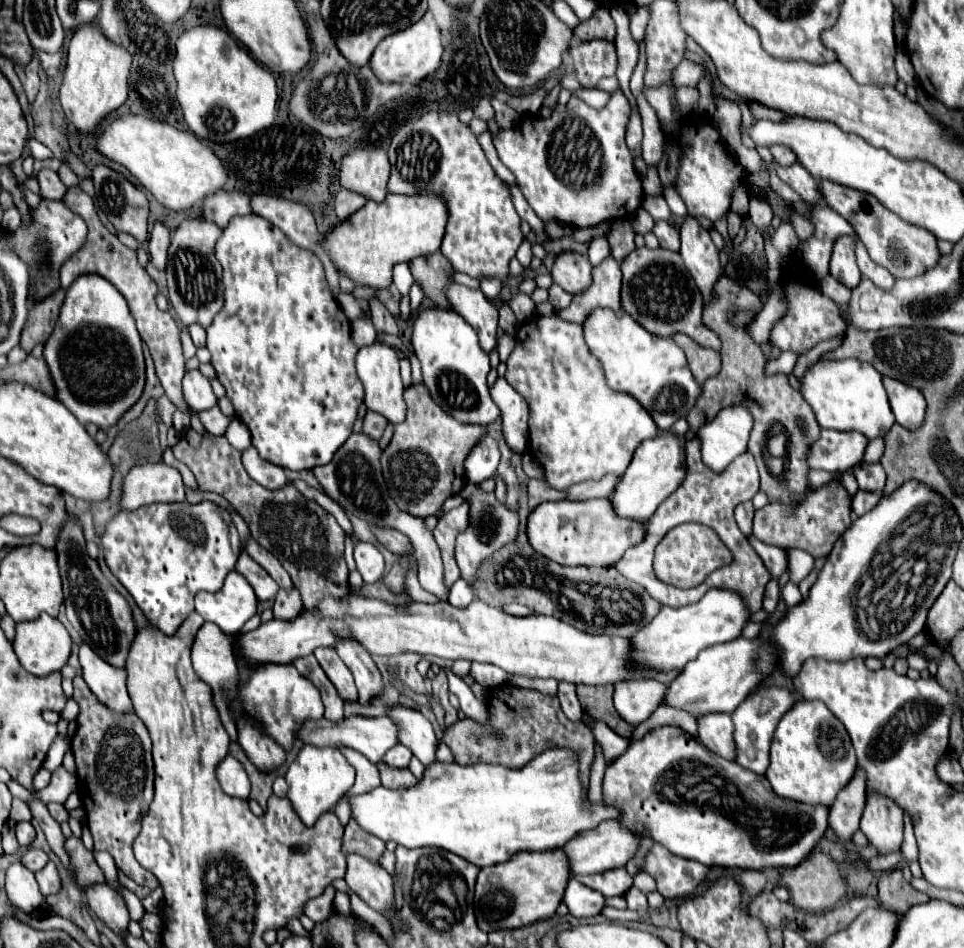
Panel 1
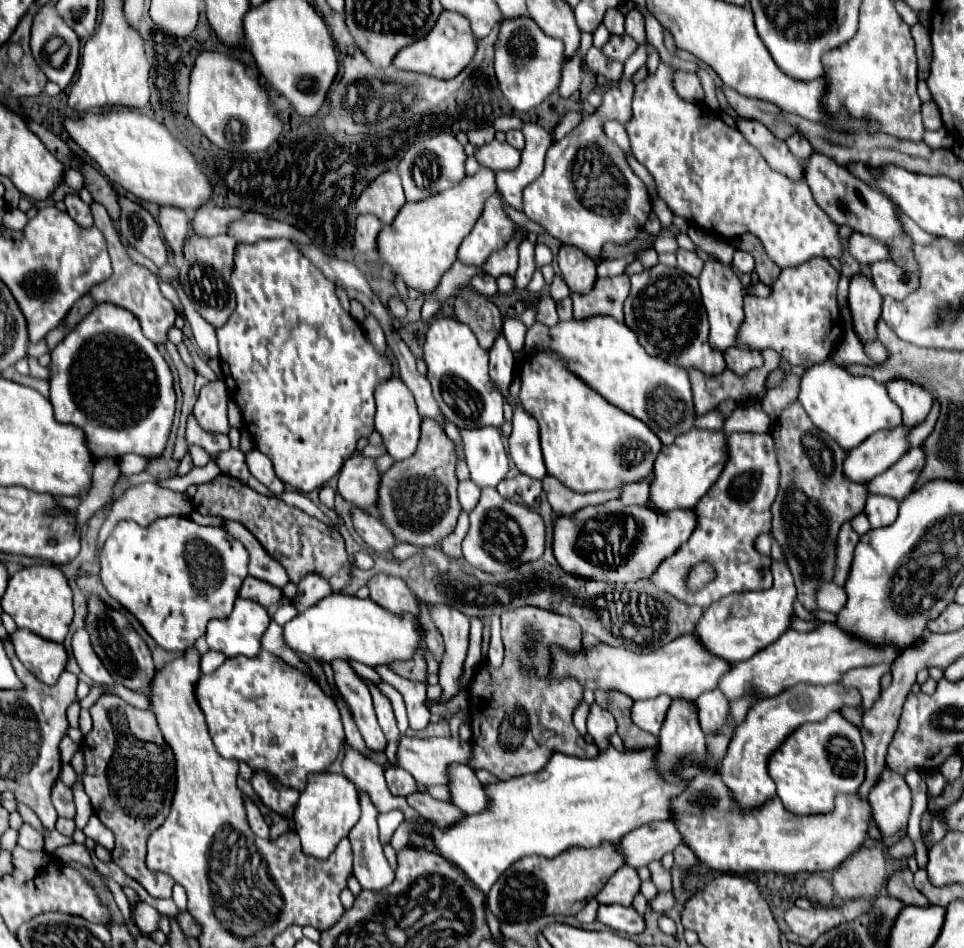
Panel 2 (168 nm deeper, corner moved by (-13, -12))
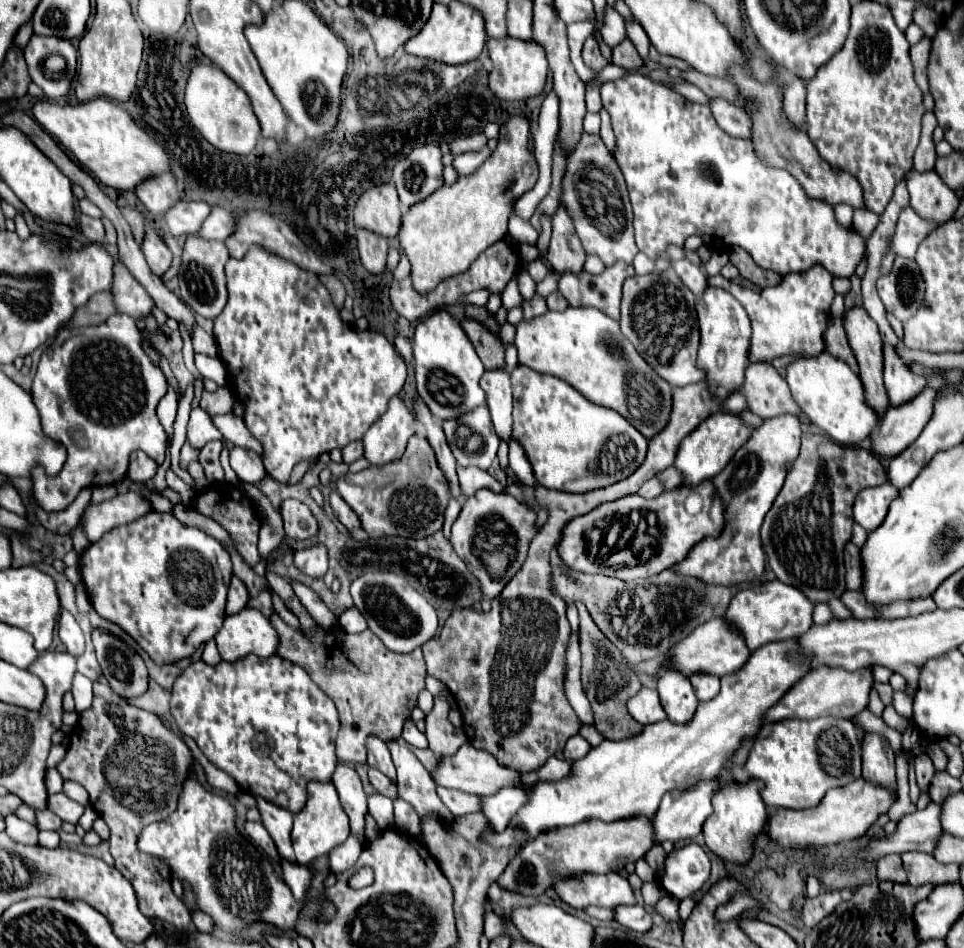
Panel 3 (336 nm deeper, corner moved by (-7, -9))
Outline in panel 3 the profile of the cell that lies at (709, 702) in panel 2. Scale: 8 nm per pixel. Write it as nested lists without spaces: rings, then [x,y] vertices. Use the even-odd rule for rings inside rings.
[[[694,676],[694,680],[690,680],[690,682],[692,682],[694,694],[700,702],[708,702],[720,692],[720,678],[716,678],[716,676]]]

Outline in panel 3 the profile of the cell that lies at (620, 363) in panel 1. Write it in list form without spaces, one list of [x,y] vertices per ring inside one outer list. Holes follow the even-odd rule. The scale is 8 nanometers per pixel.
[[[566,308],[564,312],[546,312],[544,316],[522,320],[516,326],[516,348],[518,360],[524,366],[530,366],[536,372],[552,374],[560,380],[566,380],[582,396],[594,404],[602,404],[620,412],[634,428],[638,428],[646,438],[660,434],[672,412],[672,386],[660,378],[648,362],[634,350],[630,340],[620,332],[620,324],[596,308]]]

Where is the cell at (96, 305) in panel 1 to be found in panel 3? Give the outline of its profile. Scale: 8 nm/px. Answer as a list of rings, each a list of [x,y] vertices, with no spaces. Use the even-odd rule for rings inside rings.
[[[114,314],[96,326],[68,332],[64,340],[56,338],[54,348],[44,350],[32,384],[32,400],[40,412],[42,430],[46,432],[46,436],[66,446],[68,460],[62,472],[54,478],[46,478],[42,468],[34,468],[34,498],[42,510],[64,510],[74,502],[82,488],[120,482],[126,476],[132,450],[144,450],[154,462],[164,462],[166,432],[156,416],[156,406],[168,392],[168,382],[162,368],[158,368],[144,352],[142,342],[144,332],[136,326],[136,320],[126,314]]]

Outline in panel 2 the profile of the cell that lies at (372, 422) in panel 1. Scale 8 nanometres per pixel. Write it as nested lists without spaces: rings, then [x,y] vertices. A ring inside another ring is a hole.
[[[374,431],[374,433],[368,437],[368,445],[366,445],[366,447],[360,451],[360,455],[376,459],[376,457],[380,457],[382,453],[386,453],[384,443],[382,443],[382,437],[380,437],[380,435]]]

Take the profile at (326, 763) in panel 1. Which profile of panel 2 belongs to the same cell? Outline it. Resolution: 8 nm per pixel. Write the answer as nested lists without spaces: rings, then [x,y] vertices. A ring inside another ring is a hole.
[[[314,773],[308,777],[308,787],[300,795],[298,805],[294,809],[294,829],[300,837],[302,851],[314,859],[328,859],[328,855],[336,849],[340,839],[348,835],[348,831],[356,825],[360,817],[360,803],[356,795],[356,785],[338,773]]]

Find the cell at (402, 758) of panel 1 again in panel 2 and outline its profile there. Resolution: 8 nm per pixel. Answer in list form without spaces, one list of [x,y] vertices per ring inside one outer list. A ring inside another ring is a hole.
[[[388,767],[384,775],[386,775],[386,785],[392,791],[392,795],[406,797],[416,791],[416,781],[412,779],[412,775],[408,775],[408,771],[400,767]]]

